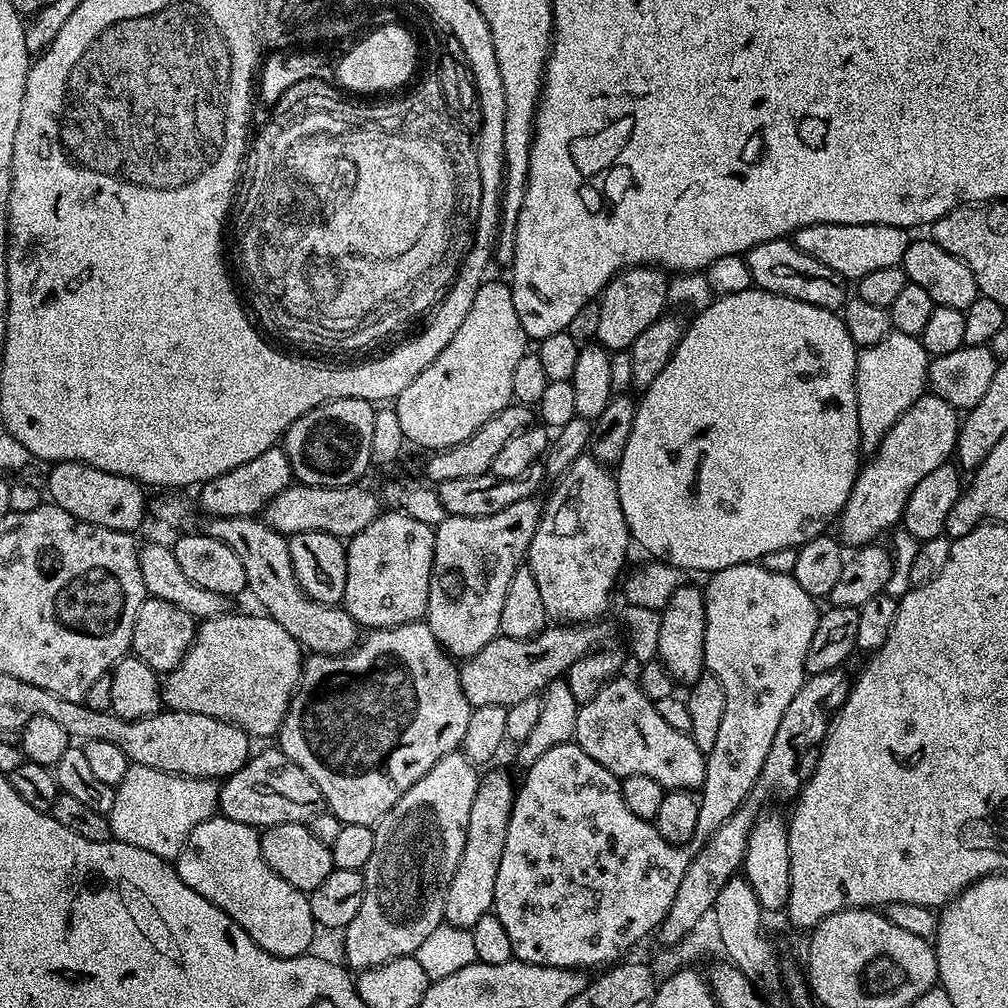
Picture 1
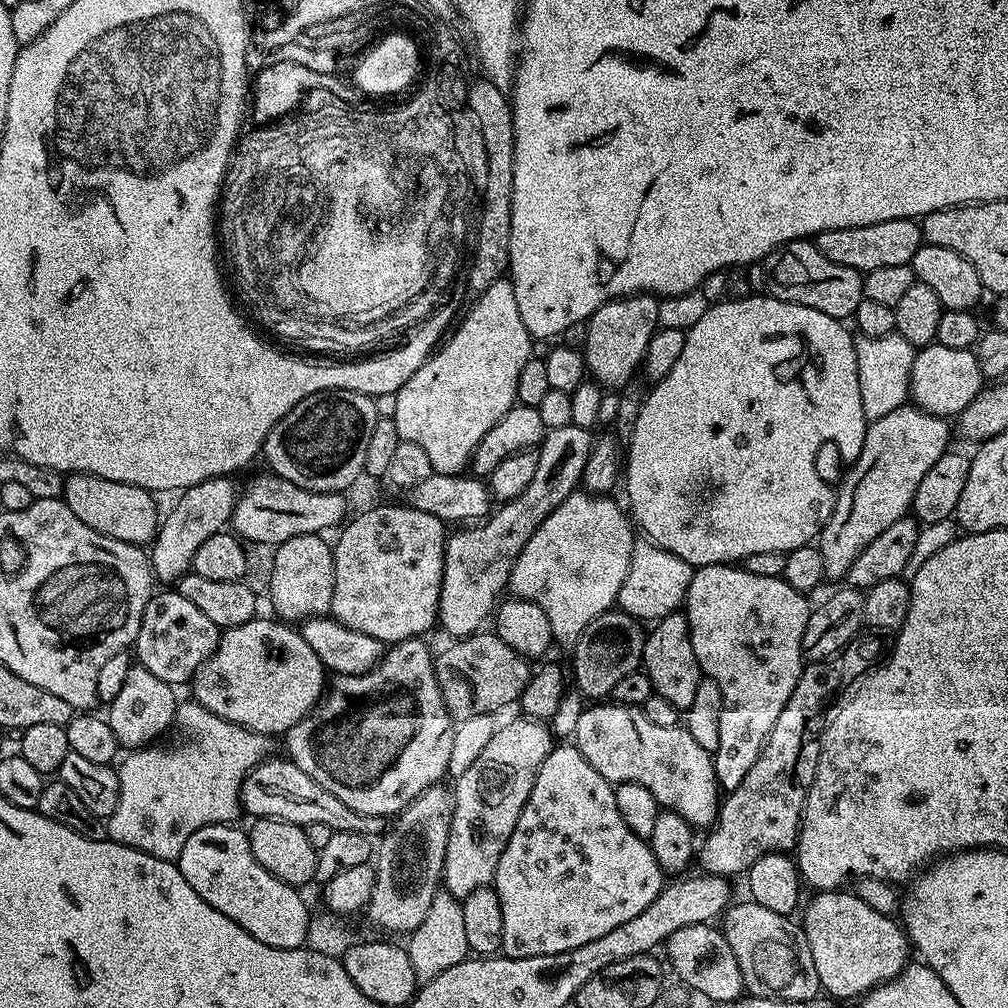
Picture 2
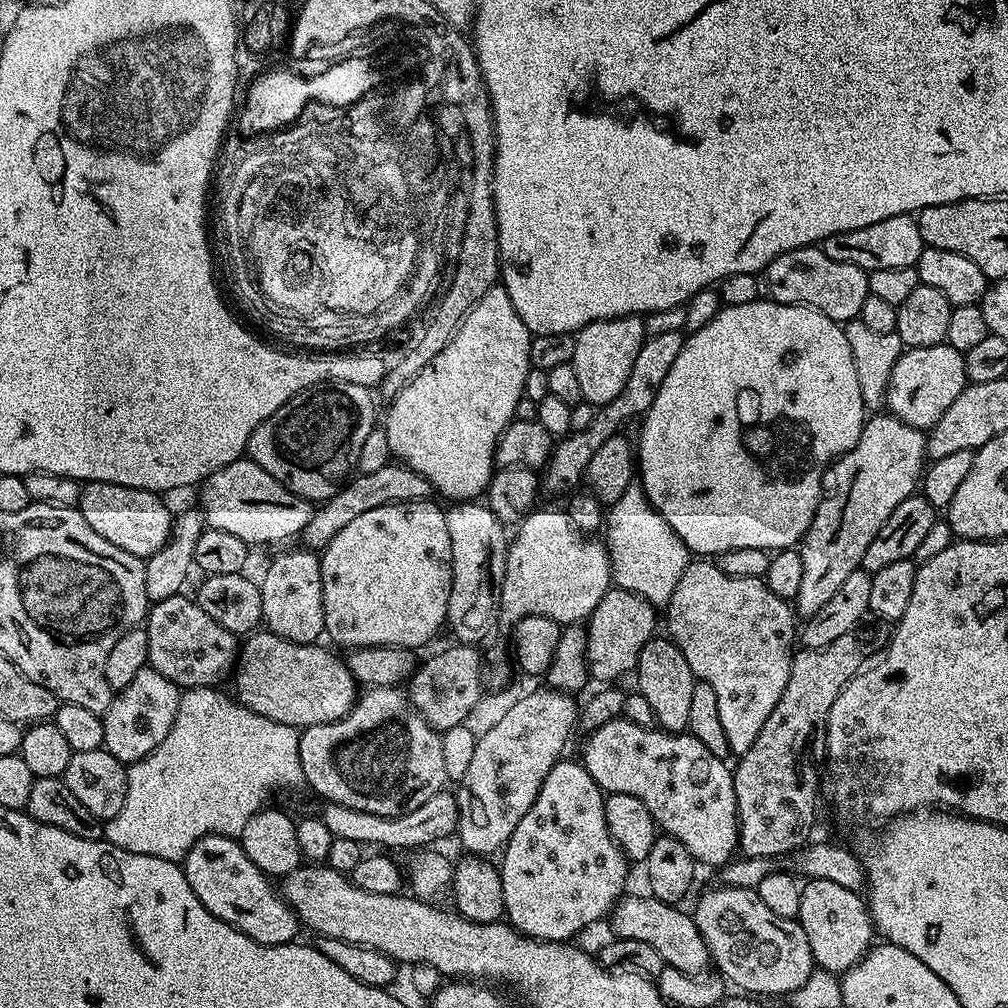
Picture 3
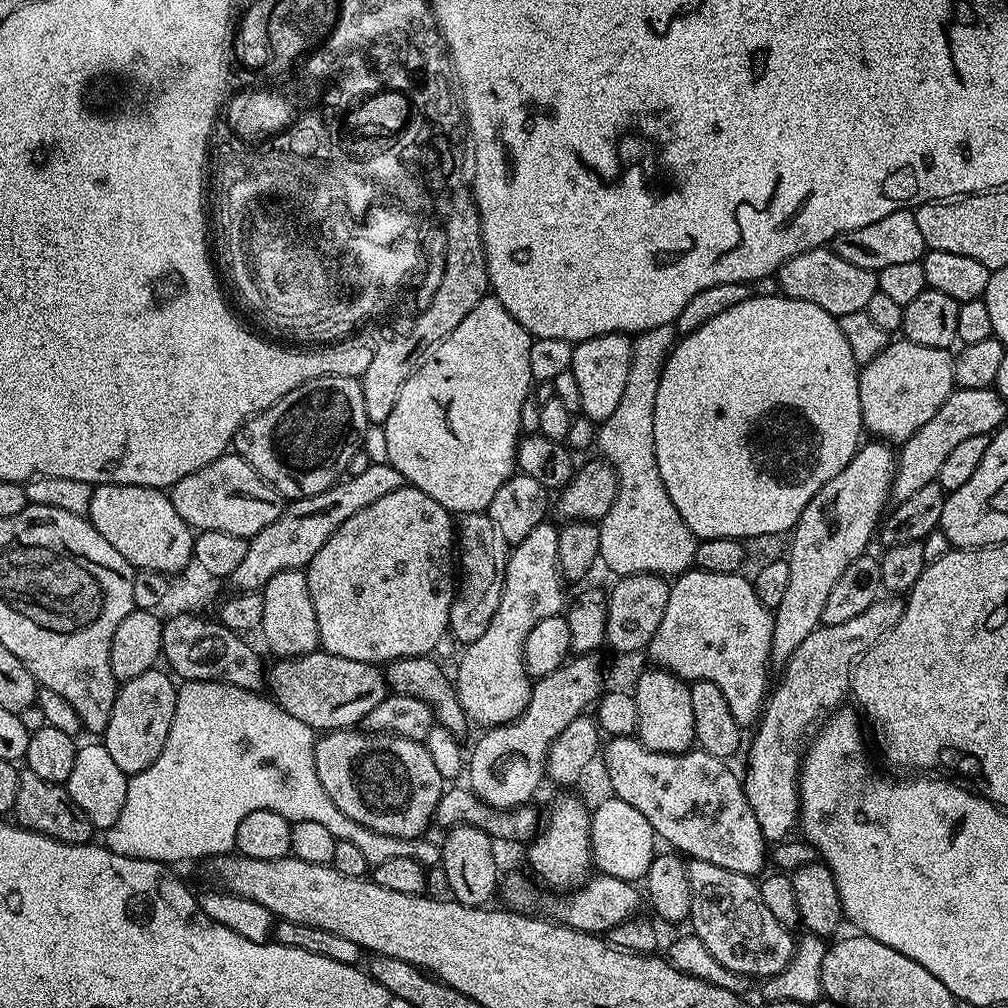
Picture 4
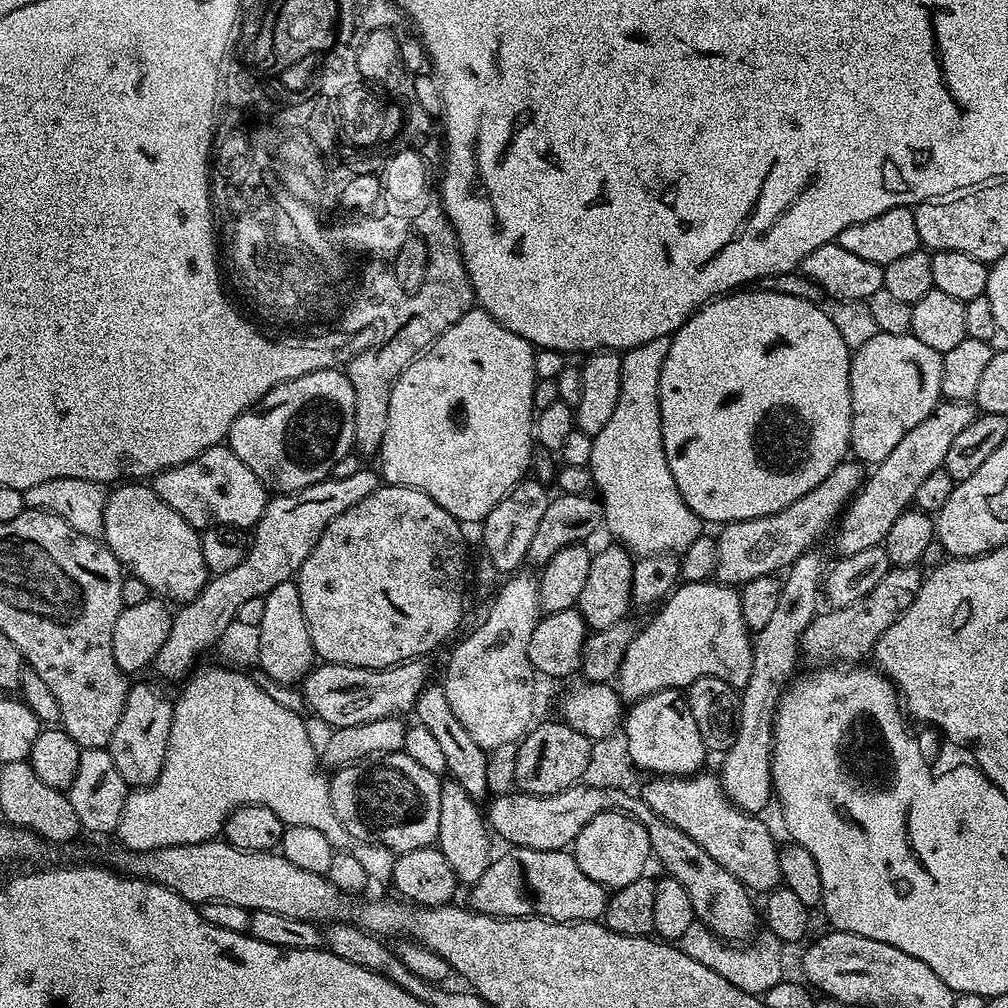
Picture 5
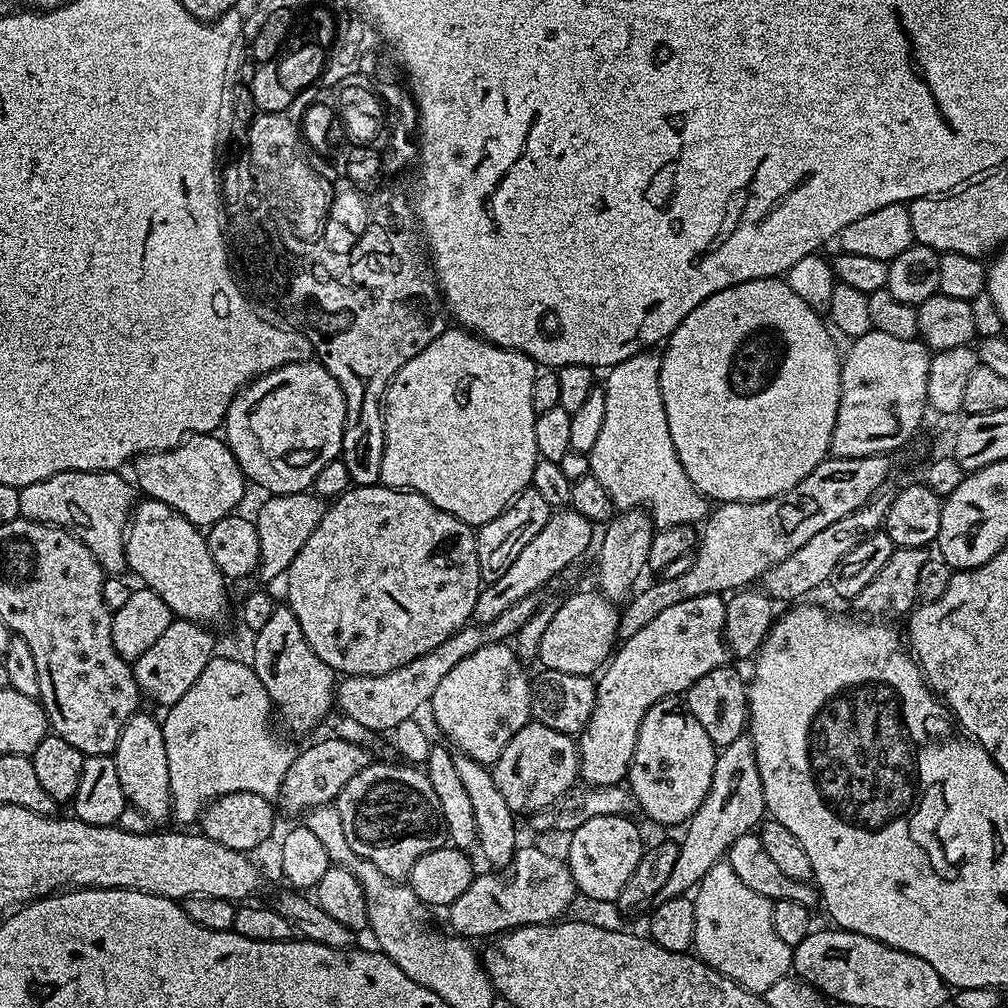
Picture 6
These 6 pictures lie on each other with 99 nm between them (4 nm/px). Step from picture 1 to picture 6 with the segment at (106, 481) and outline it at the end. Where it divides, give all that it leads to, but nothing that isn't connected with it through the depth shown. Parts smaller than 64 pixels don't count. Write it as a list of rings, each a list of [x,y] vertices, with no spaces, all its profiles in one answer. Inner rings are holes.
[[[147,498],[141,501],[135,505],[124,537],[127,567],[140,575],[143,587],[154,590],[170,606],[173,617],[197,622],[218,619],[228,604],[229,585],[214,566],[214,558],[210,558],[205,533],[166,502]]]

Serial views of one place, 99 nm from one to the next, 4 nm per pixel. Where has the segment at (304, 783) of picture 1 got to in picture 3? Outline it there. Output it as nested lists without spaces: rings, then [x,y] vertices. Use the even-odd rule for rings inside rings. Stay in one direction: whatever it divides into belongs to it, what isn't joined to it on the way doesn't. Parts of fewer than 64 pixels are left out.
[[[442,790],[434,794],[434,798],[426,798],[418,810],[410,810],[401,816],[379,816],[378,814],[366,814],[366,810],[354,810],[350,806],[333,804],[323,805],[322,818],[326,822],[330,834],[334,838],[350,838],[350,842],[358,842],[362,846],[368,844],[381,844],[381,849],[408,848],[407,850],[423,850],[435,845],[435,840],[444,840],[455,833],[460,817],[460,811],[456,805],[455,795],[448,790]]]

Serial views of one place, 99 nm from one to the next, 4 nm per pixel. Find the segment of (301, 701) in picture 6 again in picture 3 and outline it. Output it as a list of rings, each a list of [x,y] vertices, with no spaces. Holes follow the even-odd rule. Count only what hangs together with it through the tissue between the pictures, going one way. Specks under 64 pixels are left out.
[[[315,551],[284,552],[268,564],[258,583],[262,594],[263,623],[267,631],[290,642],[314,644],[325,635],[324,607],[322,606],[322,570]]]

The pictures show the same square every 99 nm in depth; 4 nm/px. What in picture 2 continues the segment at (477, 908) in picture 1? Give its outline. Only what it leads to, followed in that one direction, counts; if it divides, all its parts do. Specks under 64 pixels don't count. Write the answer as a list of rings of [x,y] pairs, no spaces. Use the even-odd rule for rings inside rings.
[[[527,718],[519,719],[510,721],[505,728],[504,725],[497,727],[494,738],[490,738],[482,754],[478,754],[478,759],[470,765],[470,770],[455,777],[452,833],[446,844],[442,877],[443,889],[455,900],[463,902],[470,894],[474,894],[474,890],[489,887],[495,881],[498,858],[502,858],[502,850],[506,850],[506,842],[510,842],[510,834],[514,834],[514,826],[518,826],[522,806],[526,806],[526,798],[530,798],[530,790],[534,790],[534,778],[538,778],[542,762],[546,762],[554,747],[554,733],[547,723]]]

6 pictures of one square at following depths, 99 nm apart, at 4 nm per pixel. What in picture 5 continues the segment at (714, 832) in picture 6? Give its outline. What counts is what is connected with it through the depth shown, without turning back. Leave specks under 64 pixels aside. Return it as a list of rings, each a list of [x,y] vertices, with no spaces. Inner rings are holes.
[[[809,550],[787,569],[780,585],[778,606],[767,626],[755,633],[752,642],[752,673],[750,682],[740,692],[740,721],[734,746],[723,753],[724,765],[718,769],[720,785],[728,801],[744,812],[763,813],[768,799],[774,796],[772,786],[772,724],[776,720],[776,707],[780,693],[793,679],[796,659],[801,659],[800,639],[806,626],[818,615],[816,603],[822,600],[822,585],[826,575],[826,563],[816,550]]]

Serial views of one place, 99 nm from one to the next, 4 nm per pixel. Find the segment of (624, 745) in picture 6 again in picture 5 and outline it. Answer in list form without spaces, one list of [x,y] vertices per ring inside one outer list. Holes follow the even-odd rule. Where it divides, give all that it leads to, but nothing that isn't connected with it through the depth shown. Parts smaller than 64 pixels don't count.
[[[703,580],[702,582],[681,583],[679,587],[673,591],[667,600],[659,605],[656,617],[649,622],[645,628],[641,627],[635,638],[630,642],[630,646],[626,650],[626,658],[622,658],[622,666],[618,677],[618,691],[625,701],[635,702],[641,700],[644,696],[654,694],[663,688],[687,689],[688,685],[693,684],[698,678],[703,676],[713,676],[714,678],[722,678],[726,682],[730,682],[730,686],[734,686],[737,690],[742,690],[746,686],[746,682],[750,682],[750,674],[752,673],[752,642],[753,637],[750,635],[746,622],[742,618],[742,602],[740,601],[740,593],[735,587],[713,582],[712,580]]]

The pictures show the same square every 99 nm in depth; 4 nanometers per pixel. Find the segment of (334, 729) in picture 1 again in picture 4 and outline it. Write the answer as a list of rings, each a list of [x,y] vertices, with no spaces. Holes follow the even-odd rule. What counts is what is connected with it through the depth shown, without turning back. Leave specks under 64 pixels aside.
[[[352,728],[325,731],[316,742],[314,766],[318,770],[318,782],[322,782],[322,790],[326,790],[326,794],[330,794],[334,806],[338,806],[338,810],[342,810],[342,814],[346,814],[346,818],[354,818],[354,822],[358,822],[378,834],[390,834],[394,838],[402,838],[403,840],[415,841],[416,836],[422,835],[427,830],[428,823],[431,825],[436,815],[440,795],[446,791],[446,781],[442,778],[442,774],[438,774],[434,761],[430,759],[430,754],[424,749],[421,741],[393,736],[386,732],[370,732],[367,730],[353,730]]]

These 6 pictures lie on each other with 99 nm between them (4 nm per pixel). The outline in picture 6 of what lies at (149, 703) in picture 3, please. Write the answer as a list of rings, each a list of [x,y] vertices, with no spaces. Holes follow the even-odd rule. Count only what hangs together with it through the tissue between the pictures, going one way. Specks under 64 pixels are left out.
[[[144,710],[137,711],[131,716],[122,730],[116,743],[114,759],[118,766],[118,783],[122,786],[125,801],[145,816],[145,819],[168,818],[172,816],[172,795],[170,794],[170,766],[166,762],[166,742],[161,721],[152,716],[147,716]]]

